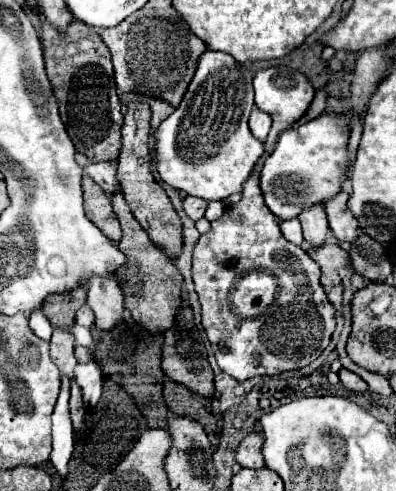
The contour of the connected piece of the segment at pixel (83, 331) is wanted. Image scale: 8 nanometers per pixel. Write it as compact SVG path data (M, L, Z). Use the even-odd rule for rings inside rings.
M74 324L72 334L74 334L74 338L76 338L76 342L78 342L78 344L82 344L82 346L86 346L86 348L90 348L90 346L92 346L92 336L90 336L90 330L88 330L88 328Z

